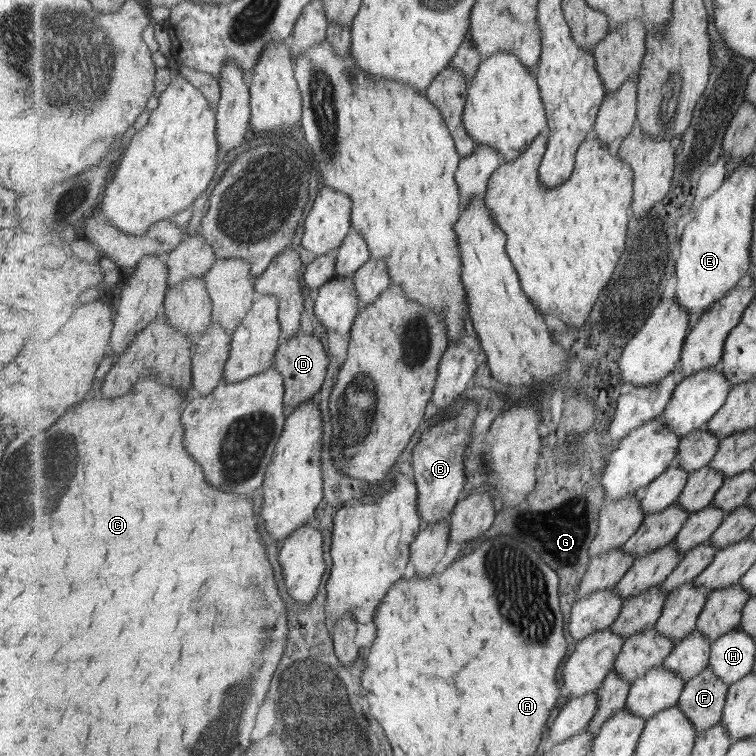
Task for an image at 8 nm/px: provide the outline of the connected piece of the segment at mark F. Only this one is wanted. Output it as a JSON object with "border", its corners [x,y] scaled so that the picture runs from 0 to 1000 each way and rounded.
{"border":[[[937,882],[907,902],[896,934],[914,951],[922,968],[933,968],[955,955],[966,910],[967,905],[956,902]]]}

